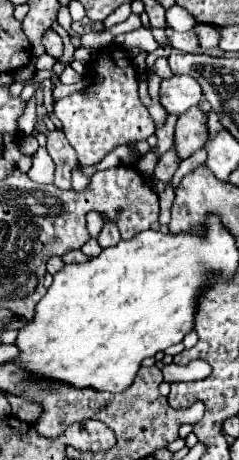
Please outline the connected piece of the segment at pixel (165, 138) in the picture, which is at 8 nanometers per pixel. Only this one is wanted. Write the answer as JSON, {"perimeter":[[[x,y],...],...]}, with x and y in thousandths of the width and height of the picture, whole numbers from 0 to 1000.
{"perimeter":[[[703,248],[686,274],[657,283],[657,320],[632,322],[632,330],[640,328],[657,339],[674,339],[720,320],[728,313],[724,291],[741,261],[745,250]]]}

